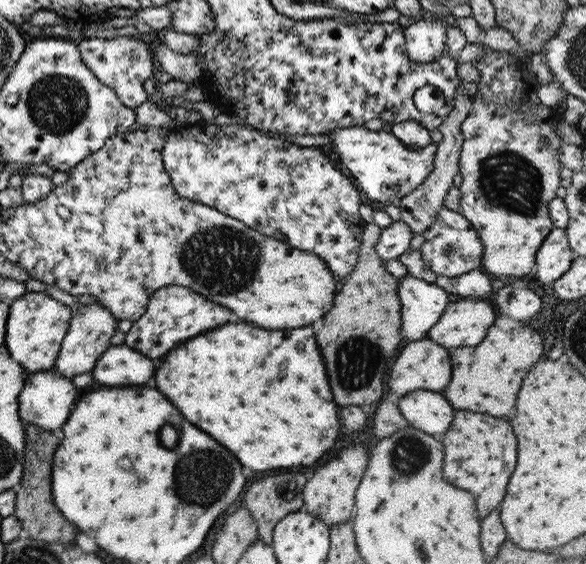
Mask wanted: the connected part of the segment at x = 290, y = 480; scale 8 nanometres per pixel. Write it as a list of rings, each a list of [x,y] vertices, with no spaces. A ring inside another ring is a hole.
[[[274,475],[259,479],[248,486],[248,489],[241,494],[242,506],[245,507],[254,518],[257,525],[257,539],[266,545],[271,545],[271,533],[276,522],[288,513],[302,509],[303,499],[301,491],[303,488],[304,477],[302,475]]]

